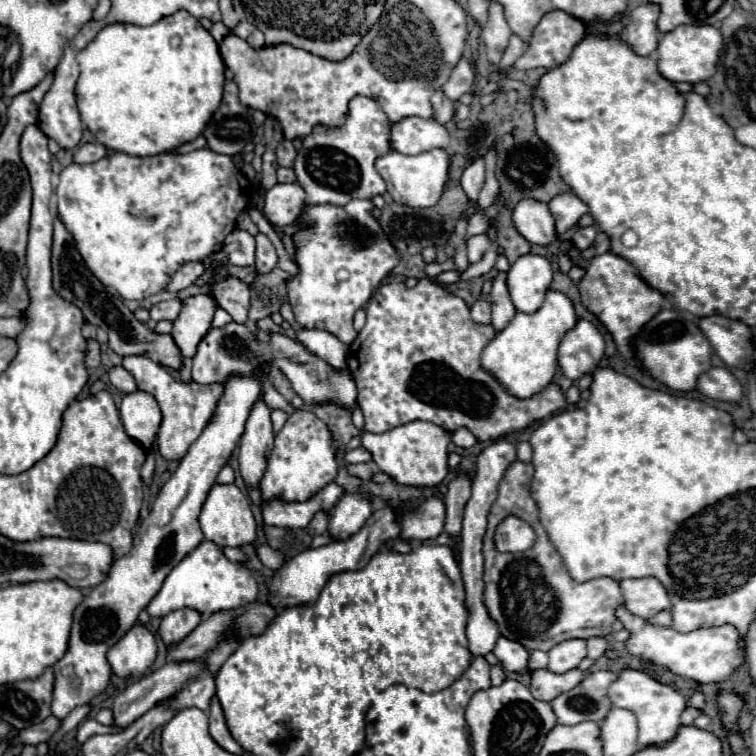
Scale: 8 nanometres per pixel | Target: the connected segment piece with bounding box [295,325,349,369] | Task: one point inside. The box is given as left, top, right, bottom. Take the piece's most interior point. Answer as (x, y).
(322, 343)

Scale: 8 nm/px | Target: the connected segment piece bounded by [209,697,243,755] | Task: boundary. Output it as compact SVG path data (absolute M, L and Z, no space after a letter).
M213 697L211 709L209 709L209 733L215 739L215 743L221 745L225 751L229 751L233 755L243 755L241 745L231 737L231 733L225 725L225 717L223 717L223 711L221 711L217 697Z

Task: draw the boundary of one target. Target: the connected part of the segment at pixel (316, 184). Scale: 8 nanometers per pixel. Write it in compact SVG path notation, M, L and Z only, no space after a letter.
M355 97L349 103L349 117L339 129L315 127L311 137L303 139L303 147L295 159L297 181L305 191L307 205L347 205L353 199L373 199L387 191L385 181L375 169L375 161L391 151L391 121L381 107L369 97Z

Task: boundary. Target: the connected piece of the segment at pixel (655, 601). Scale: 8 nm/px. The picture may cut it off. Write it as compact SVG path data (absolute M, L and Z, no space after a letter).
M641 577L641 579L623 579L619 581L625 607L635 613L637 617L653 617L663 609L671 609L669 595L665 587L655 577Z

